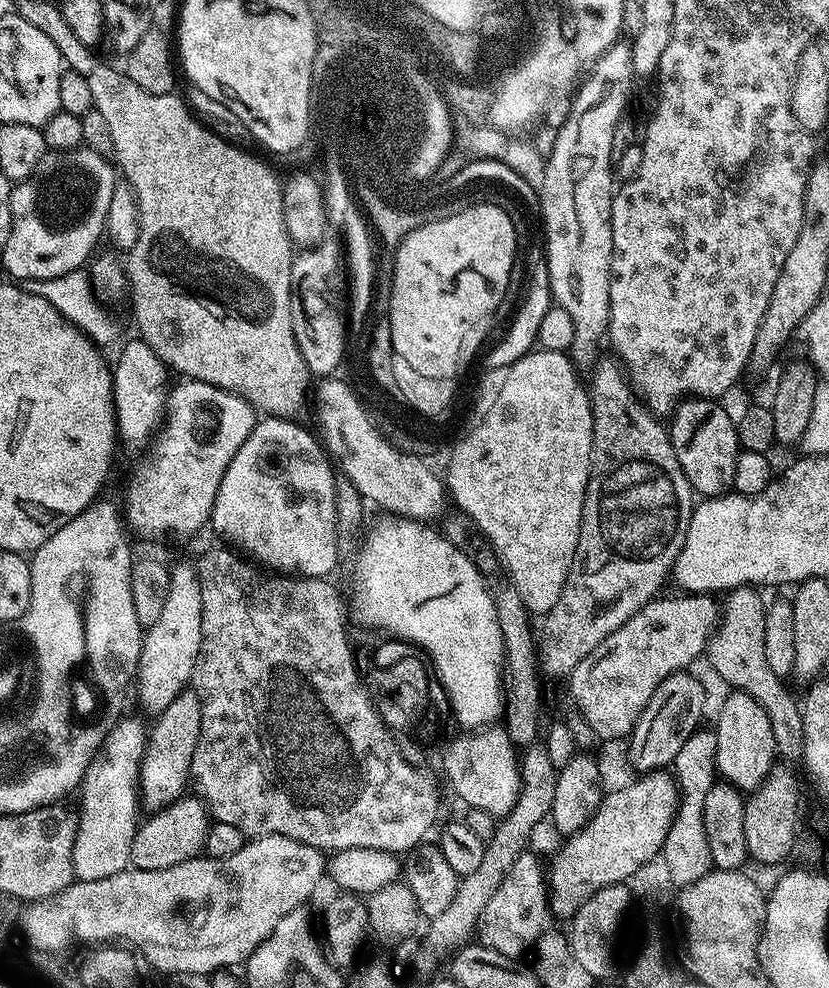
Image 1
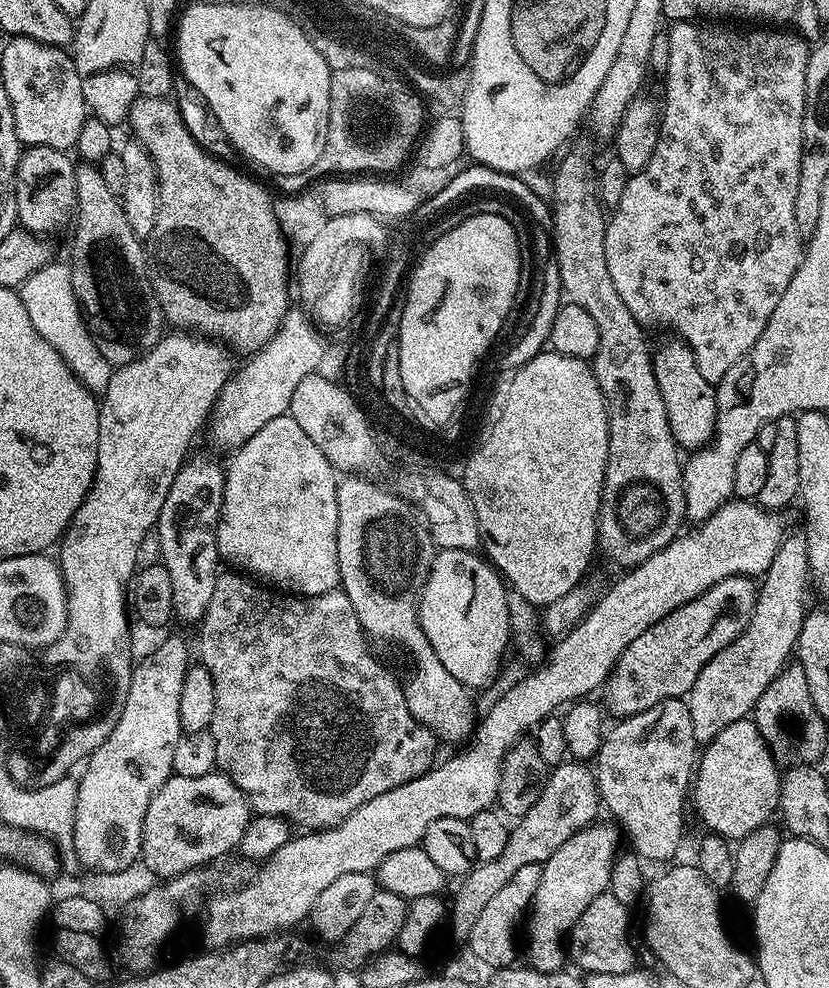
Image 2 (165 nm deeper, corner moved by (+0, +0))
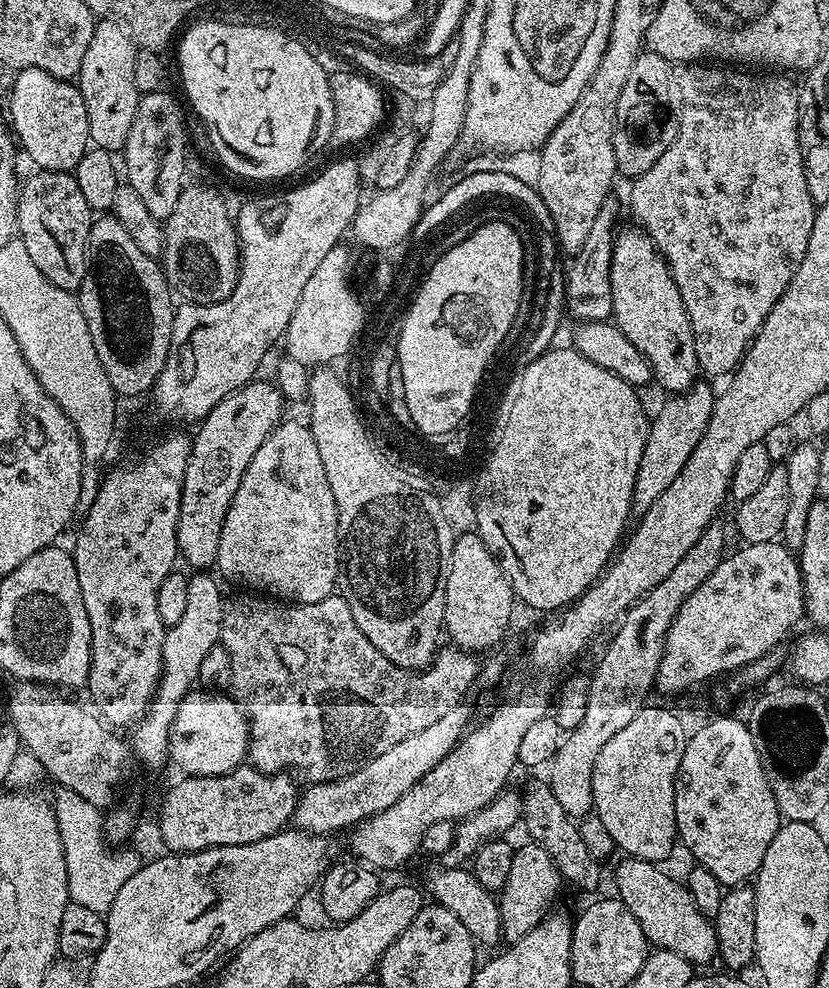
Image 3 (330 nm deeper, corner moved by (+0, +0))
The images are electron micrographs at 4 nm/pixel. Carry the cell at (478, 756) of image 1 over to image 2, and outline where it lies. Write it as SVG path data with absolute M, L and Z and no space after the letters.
M348 474L336 486L339 587L350 598L350 606L354 606L354 614L358 614L360 627L369 637L389 640L412 655L412 673L403 689L406 706L413 718L431 730L437 741L444 743L445 740L448 744L456 744L455 746L463 745L473 735L474 725L478 720L478 716L472 713L473 693L462 682L458 682L458 678L454 678L454 674L450 674L450 670L446 670L442 662L438 662L438 654L434 654L434 646L430 646L420 625L420 593L424 590L428 572L432 568L433 545L428 542L424 544L420 537L420 532L416 529L418 516L413 505L403 495L395 496L366 477L364 474Z

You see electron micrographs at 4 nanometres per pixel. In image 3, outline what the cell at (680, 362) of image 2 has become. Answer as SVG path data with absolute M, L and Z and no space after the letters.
M631 227L625 232L617 231L613 242L613 258L610 266L611 319L618 326L618 330L622 330L626 338L630 338L630 343L638 346L638 350L652 367L655 383L660 383L668 394L683 393L691 388L701 375L698 354L694 350L694 334L690 326L690 318L686 314L682 294L668 270L668 263L657 250L656 243L639 227Z

